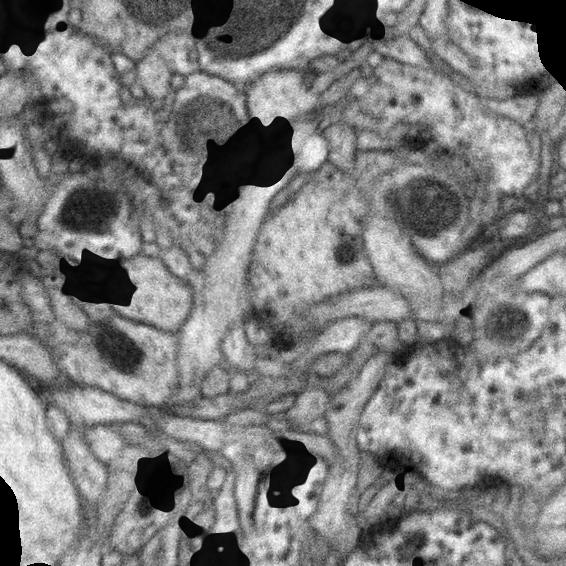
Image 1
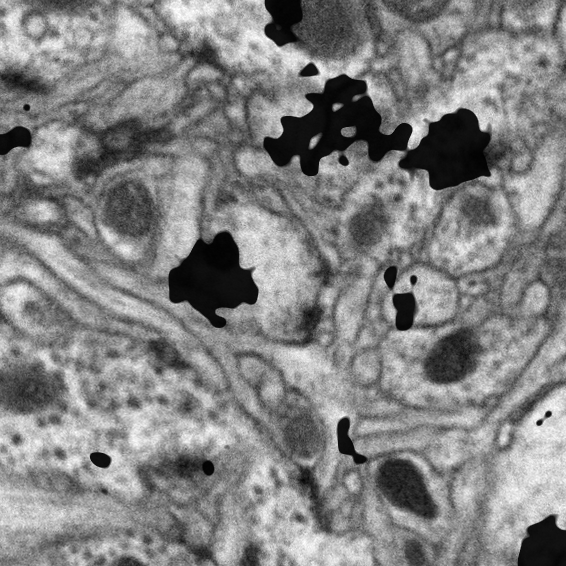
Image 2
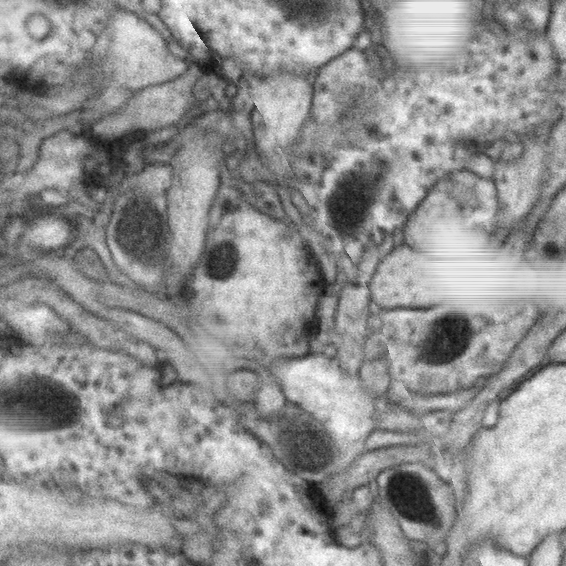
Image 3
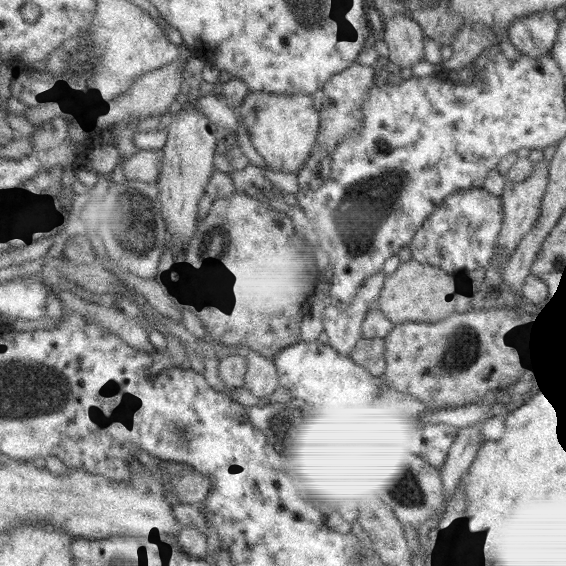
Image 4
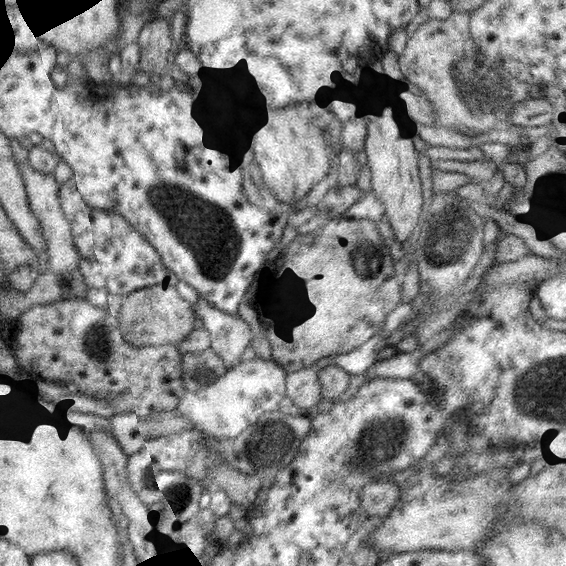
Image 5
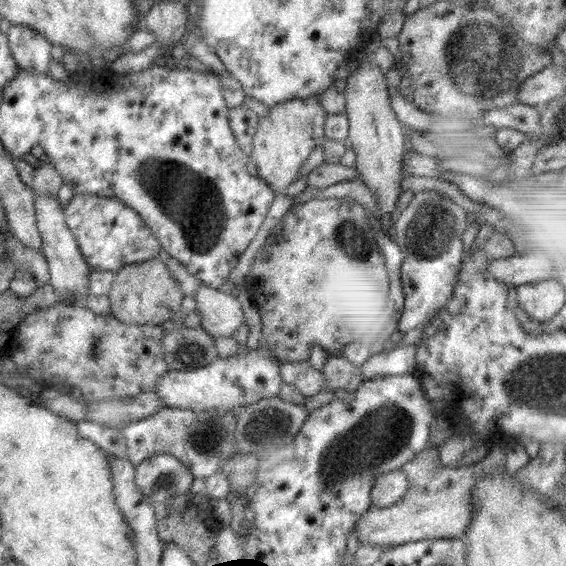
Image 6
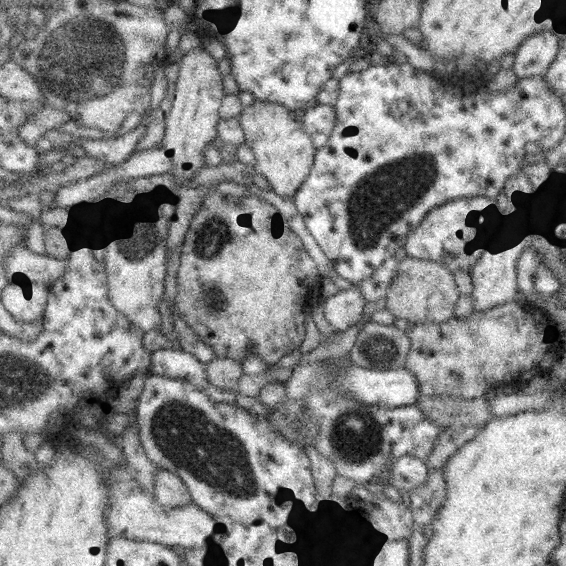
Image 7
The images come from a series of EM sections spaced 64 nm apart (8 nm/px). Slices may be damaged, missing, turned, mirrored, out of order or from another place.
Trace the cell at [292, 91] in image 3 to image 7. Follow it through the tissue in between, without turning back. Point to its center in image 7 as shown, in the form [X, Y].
[285, 152]

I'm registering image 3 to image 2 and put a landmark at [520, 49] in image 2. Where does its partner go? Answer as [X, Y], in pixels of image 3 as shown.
[512, 42]

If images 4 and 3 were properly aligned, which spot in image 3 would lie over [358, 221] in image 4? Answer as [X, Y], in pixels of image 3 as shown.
[350, 207]

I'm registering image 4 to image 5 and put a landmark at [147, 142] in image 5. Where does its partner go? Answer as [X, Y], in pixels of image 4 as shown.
[416, 126]

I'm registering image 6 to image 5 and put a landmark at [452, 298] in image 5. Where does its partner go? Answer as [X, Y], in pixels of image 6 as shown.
[436, 294]

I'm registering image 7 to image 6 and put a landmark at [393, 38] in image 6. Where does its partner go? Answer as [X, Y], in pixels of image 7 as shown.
[172, 38]

